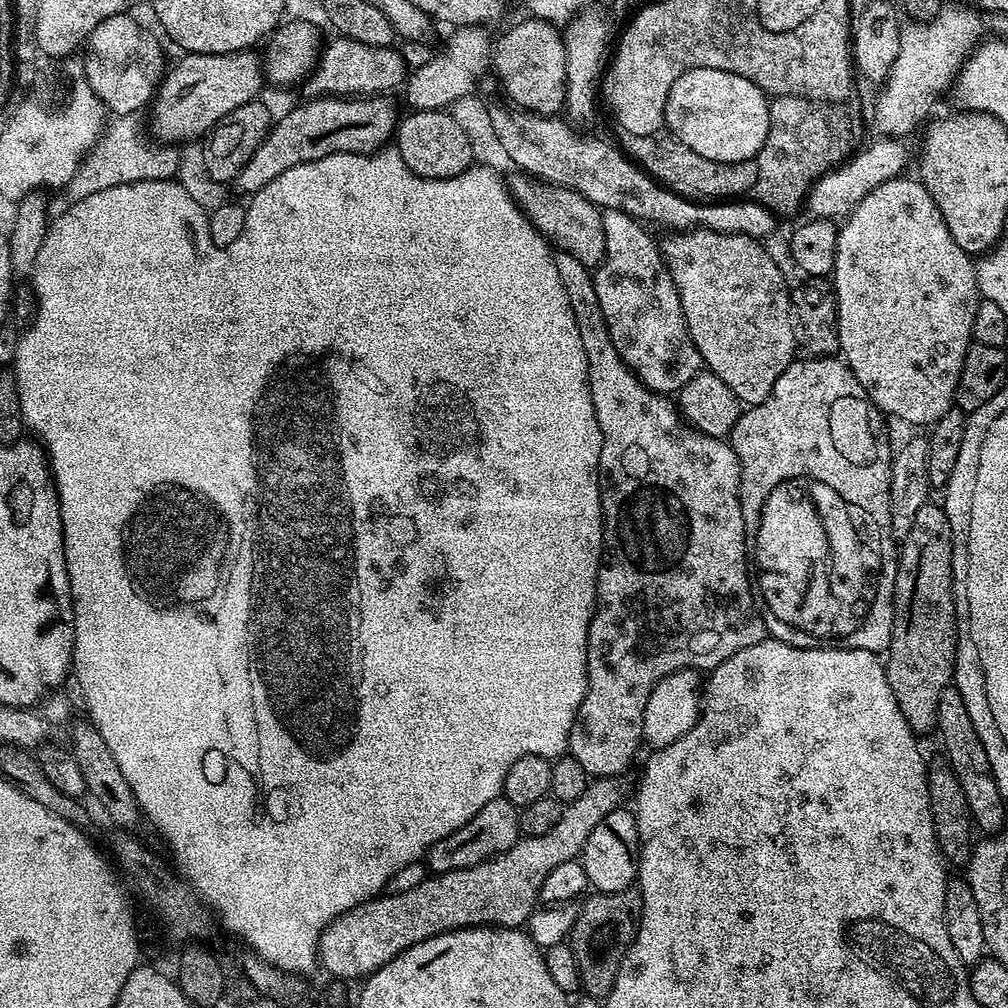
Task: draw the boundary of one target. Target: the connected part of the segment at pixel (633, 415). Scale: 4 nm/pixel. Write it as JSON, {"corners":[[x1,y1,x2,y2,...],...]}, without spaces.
{"corners":[[557,251,555,253,558,266,558,278,562,281,562,290,566,290,566,298,570,298,570,310,574,310,574,322,578,322,578,335,582,338,582,350,586,350,588,363,588,385,594,402,596,427,602,434,602,446,598,449,598,503,604,513,604,550,599,553,596,569,596,606,591,609,588,621,588,692,580,701,580,708,573,715,572,729,566,738,567,751,575,760,582,762,582,770,586,770,592,778,620,778,627,770,628,763,642,747,643,715,647,699,656,683,667,675,681,671,683,668,711,670,717,668,726,658,738,654,738,650,746,650,746,646,754,646,768,636,768,627,760,617,760,609,754,606,754,584,750,579,750,561,748,543,744,533,744,519,740,509,740,463,738,454,727,439,718,436,707,436,695,428,682,422,677,405,665,393,651,392,636,373,625,364,618,354,614,342,610,338,610,330,602,318,602,310,598,306,598,296,594,294,592,285,593,273,574,254]]}

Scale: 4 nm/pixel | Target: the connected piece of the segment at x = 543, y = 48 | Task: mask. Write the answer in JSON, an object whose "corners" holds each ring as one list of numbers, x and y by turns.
{"corners":[[527,18,520,20,513,28,508,29,499,37,495,37,492,45,491,67,496,68,496,76,504,87,504,92,509,96,515,107,534,112,537,116,555,116,564,108,564,95,566,94,566,46,561,29,555,24]]}

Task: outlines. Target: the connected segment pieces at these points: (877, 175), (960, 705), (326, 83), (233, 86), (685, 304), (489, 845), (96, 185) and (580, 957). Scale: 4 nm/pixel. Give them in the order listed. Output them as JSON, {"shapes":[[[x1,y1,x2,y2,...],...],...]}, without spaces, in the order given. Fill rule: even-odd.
{"shapes":[[[876,138,869,148,861,147,844,163,821,176,816,185,808,191,806,208,812,211,809,213,821,220,843,218,859,200,870,194,870,190,874,190,882,182,897,179,903,173,900,171,908,164,908,152,904,149,903,142,900,138]],[[949,686,942,690,938,698,935,731,940,732,944,739,944,752,948,767,954,770,954,778,962,785,962,794,966,794,966,803,970,806,972,823,984,834,995,834,1005,827,1004,804,1006,797,1000,792,1000,781,990,758,986,754,985,746,978,738,978,728,974,726,974,718,969,701,956,686]],[[335,38,323,45,316,67,306,80,307,95,312,98,321,96,346,96,367,98,391,93,391,88,399,89,405,83,410,68,404,65,404,56,396,46,379,48,366,46,362,42]],[[255,51,227,52,226,54,202,54,201,52,189,52,181,55,181,60,176,65,167,69,166,75,159,83,155,91,155,97,151,101,152,128,157,132,159,139,164,142,176,142,172,140,196,140,208,135,220,119,225,118,238,106,245,106,261,94,260,87,265,87,266,79,262,67,261,57,255,56]],[[709,228,676,230,665,236,668,237,659,241,660,254,678,290,688,333,703,367,722,378,741,405,761,404,770,390,774,390,774,382,782,370,792,364,798,352,789,281,757,237,715,232]],[[503,795,486,802,466,826,458,826,454,834,446,834,434,846,430,846,426,857,429,873,449,872,450,870,466,870,466,866,478,866,478,862,486,862,514,846,521,839,520,812]],[[135,115,121,116,113,119,113,124,111,121,103,129,96,144,86,153,67,184,66,193,69,201,90,198,90,194,106,190,110,186,122,186,143,180,171,180,177,175,175,172,180,164,180,156,172,149,175,147,165,146,160,142,148,144,147,138,140,133,136,120]],[[639,891,596,892,589,895,570,933,572,953,578,962,580,987,587,995,603,998,610,994,622,966,622,958,640,929,642,898]]]}

